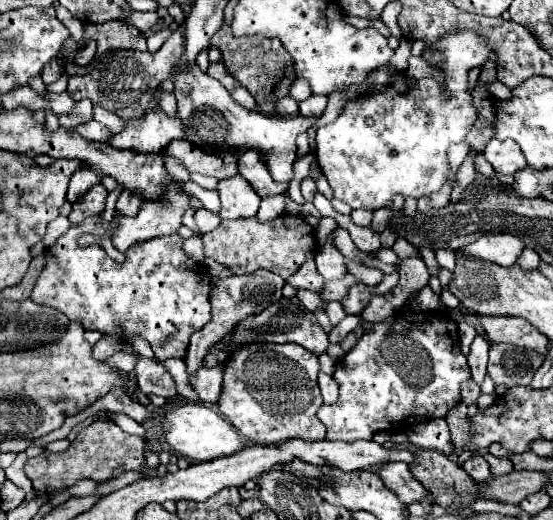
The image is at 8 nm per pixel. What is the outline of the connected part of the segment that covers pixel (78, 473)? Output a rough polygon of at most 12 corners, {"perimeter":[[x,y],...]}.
{"perimeter":[[111,421],[63,453],[27,459],[37,493],[127,471],[149,477],[145,439]]}

